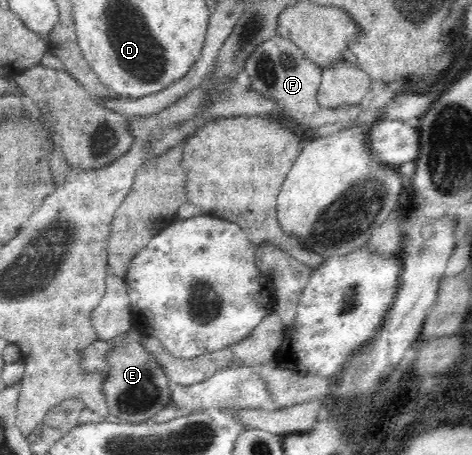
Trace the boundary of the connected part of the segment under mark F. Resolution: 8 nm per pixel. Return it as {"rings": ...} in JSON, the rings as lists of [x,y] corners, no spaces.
{"rings":[[[278,34],[261,42],[253,51],[252,56],[246,60],[245,73],[251,86],[268,99],[280,103],[280,110],[284,116],[292,118],[303,128],[320,128],[328,125],[328,118],[320,116],[322,107],[316,100],[322,82],[321,69],[306,57],[290,39]]]}

